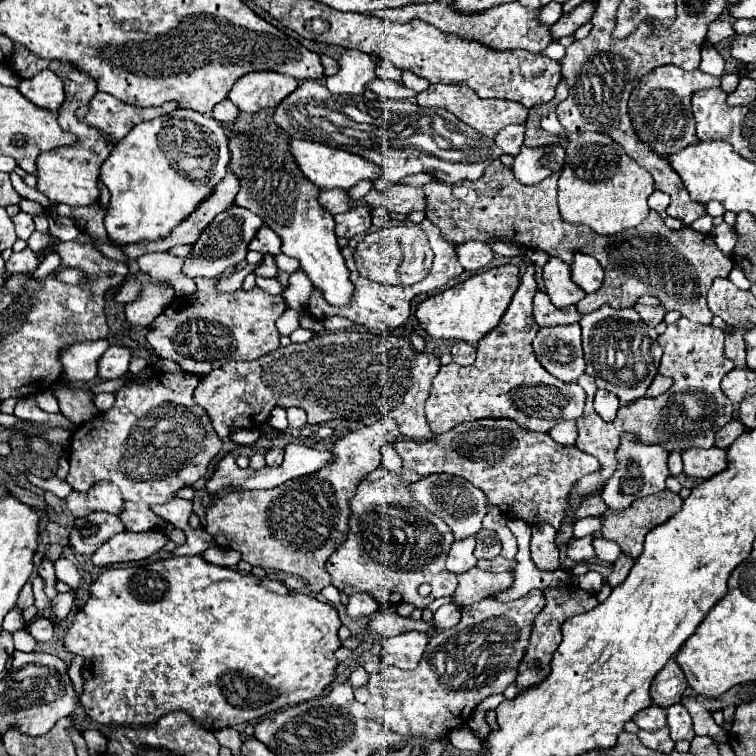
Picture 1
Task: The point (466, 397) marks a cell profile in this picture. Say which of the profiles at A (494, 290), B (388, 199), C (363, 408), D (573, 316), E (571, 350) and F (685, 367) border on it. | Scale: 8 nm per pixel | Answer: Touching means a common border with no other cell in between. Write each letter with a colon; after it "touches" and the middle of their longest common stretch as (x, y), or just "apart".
A: touches (503, 314)
B: apart
C: touches (427, 400)
D: touches (533, 312)
E: touches (543, 366)
F: touches (585, 398)

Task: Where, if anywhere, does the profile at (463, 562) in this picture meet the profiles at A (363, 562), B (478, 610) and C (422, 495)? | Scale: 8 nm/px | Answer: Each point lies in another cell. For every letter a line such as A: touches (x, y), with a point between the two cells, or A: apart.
A: touches (445, 560)
B: apart
C: touches (465, 537)

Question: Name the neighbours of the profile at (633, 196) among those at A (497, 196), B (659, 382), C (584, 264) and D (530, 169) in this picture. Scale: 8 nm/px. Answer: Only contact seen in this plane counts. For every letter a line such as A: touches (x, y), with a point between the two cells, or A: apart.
A: touches (584, 223)
B: apart
C: apart
D: touches (563, 158)

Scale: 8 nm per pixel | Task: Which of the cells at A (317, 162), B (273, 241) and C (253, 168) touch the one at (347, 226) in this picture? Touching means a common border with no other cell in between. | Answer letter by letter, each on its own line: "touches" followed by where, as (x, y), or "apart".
A: apart
B: apart
C: touches (334, 226)

